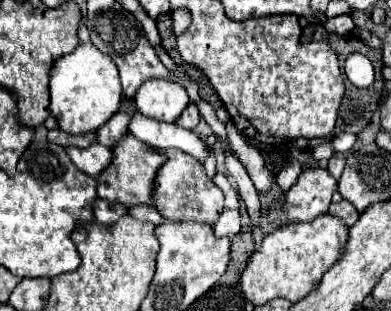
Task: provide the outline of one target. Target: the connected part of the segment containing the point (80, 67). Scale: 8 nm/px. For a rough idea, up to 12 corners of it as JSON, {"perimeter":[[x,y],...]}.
{"perimeter":[[93,44],[57,60],[51,112],[75,136],[123,100],[113,60]]}

